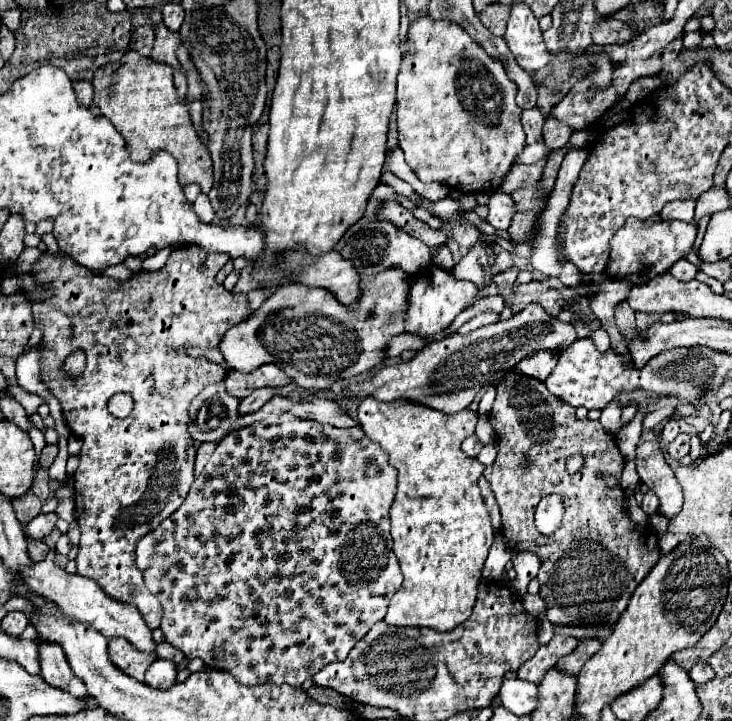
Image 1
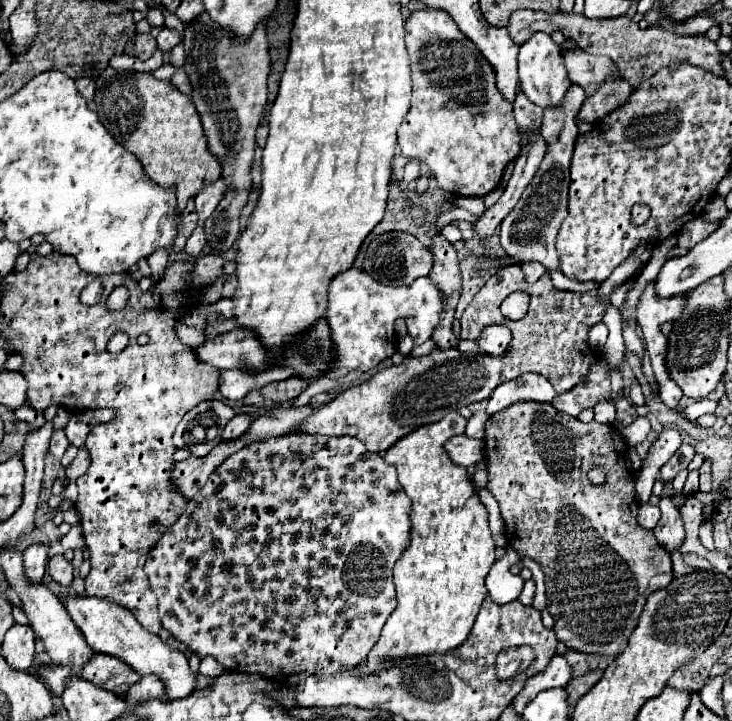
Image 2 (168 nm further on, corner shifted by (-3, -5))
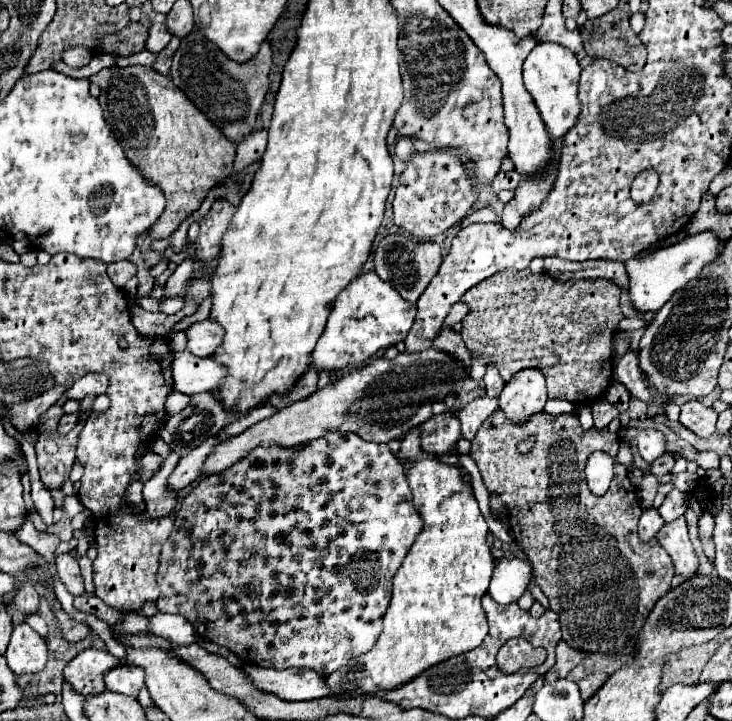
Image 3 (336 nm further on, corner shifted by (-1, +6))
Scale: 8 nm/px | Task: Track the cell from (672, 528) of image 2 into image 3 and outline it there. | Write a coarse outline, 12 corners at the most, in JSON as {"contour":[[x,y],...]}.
{"contour":[[686,518],[664,524],[656,540],[684,580],[698,576]]}

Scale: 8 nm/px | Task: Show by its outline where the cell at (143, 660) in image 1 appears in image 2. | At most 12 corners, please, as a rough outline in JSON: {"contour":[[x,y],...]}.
{"contour":[[96,653],[82,679],[126,693],[142,675],[122,659]]}

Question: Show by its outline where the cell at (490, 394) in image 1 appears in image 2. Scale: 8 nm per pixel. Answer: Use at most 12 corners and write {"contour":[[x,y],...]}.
{"contour":[[538,373],[500,383],[486,403],[488,415],[518,401],[554,399],[556,391]]}

